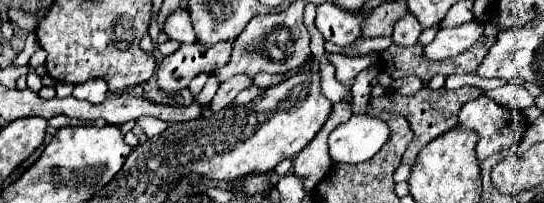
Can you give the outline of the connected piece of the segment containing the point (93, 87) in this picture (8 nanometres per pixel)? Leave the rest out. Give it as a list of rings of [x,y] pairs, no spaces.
[[[91,79],[87,83],[79,83],[73,89],[73,97],[91,103],[101,103],[107,97],[107,83],[103,83],[103,79]]]

